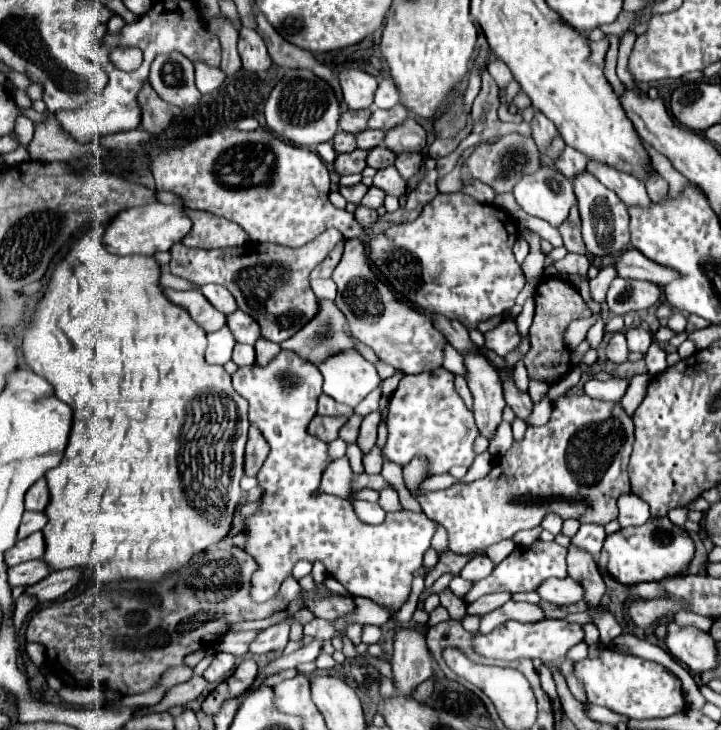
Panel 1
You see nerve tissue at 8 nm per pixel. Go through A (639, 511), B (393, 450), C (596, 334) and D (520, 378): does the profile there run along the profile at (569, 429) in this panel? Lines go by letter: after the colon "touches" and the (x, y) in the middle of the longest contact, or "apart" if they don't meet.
A: touches (617, 500)
B: touches (424, 458)
C: apart
D: apart

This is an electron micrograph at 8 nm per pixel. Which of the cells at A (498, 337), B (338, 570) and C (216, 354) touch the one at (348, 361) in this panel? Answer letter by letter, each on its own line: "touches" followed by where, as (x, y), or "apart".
A: apart
B: touches (322, 377)
C: apart

